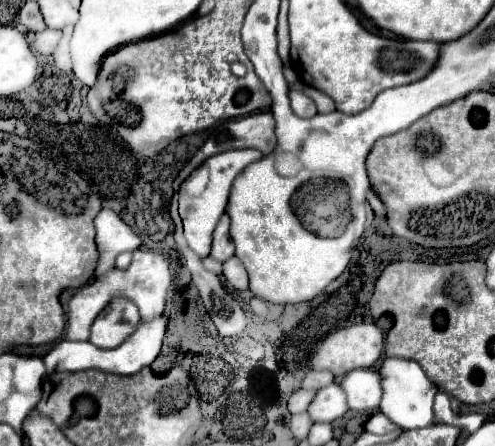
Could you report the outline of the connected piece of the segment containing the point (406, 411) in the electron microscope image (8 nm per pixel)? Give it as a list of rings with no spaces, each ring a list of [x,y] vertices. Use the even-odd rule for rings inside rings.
[[[386,357],[380,367],[380,385],[382,385],[380,413],[384,413],[392,423],[396,423],[402,429],[418,429],[434,423],[432,403],[438,389],[426,377],[426,373],[416,361],[402,357]]]

